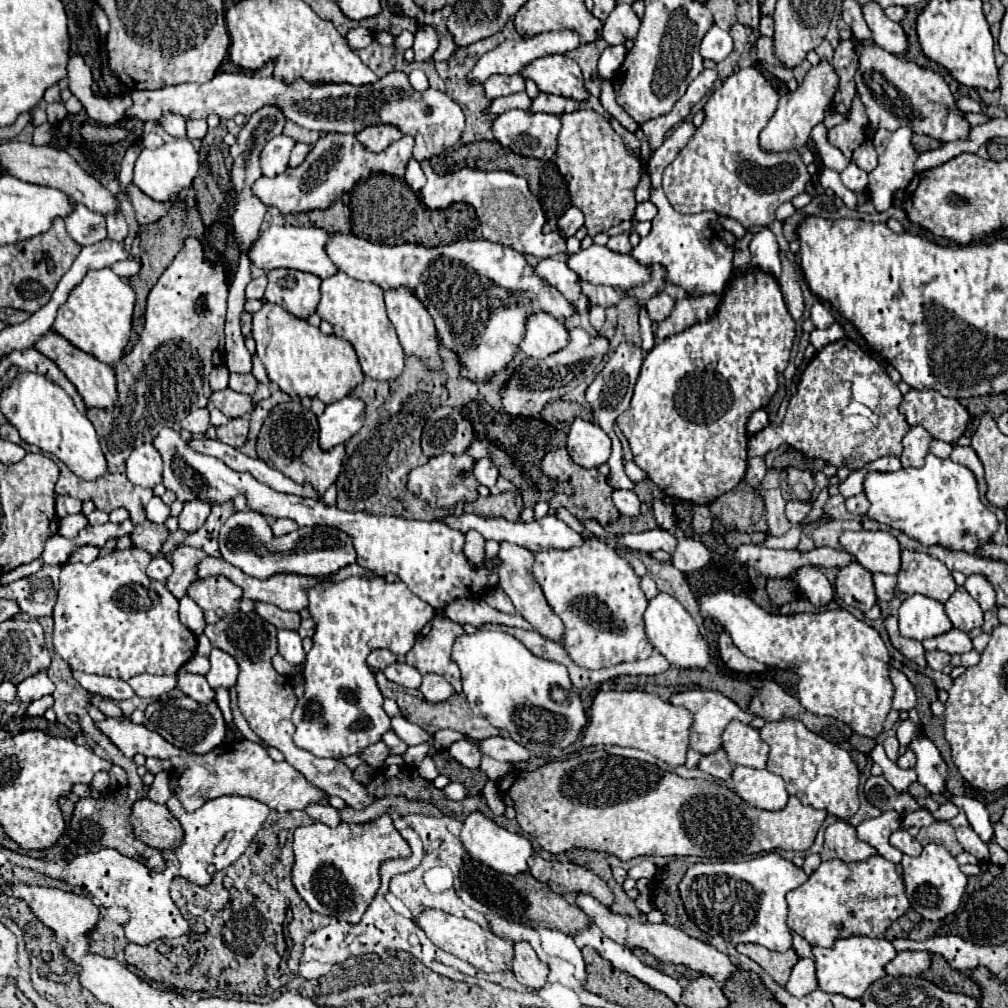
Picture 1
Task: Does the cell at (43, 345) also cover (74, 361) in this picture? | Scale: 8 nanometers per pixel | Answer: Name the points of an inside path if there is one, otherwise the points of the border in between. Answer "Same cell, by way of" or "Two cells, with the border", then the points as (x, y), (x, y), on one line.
Same cell, by way of (61, 347), (67, 359)

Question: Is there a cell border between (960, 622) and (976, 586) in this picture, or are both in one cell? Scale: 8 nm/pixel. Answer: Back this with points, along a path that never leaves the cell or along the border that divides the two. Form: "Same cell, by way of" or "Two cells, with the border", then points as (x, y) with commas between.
Two cells, with the border (964, 588), (977, 601), (984, 612)

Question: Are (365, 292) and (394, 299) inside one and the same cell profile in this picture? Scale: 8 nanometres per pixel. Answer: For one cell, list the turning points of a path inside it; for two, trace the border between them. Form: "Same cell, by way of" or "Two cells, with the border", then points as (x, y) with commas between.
Two cells, with the border (384, 290), (386, 312), (394, 328), (397, 330), (398, 340), (401, 342), (406, 356)

